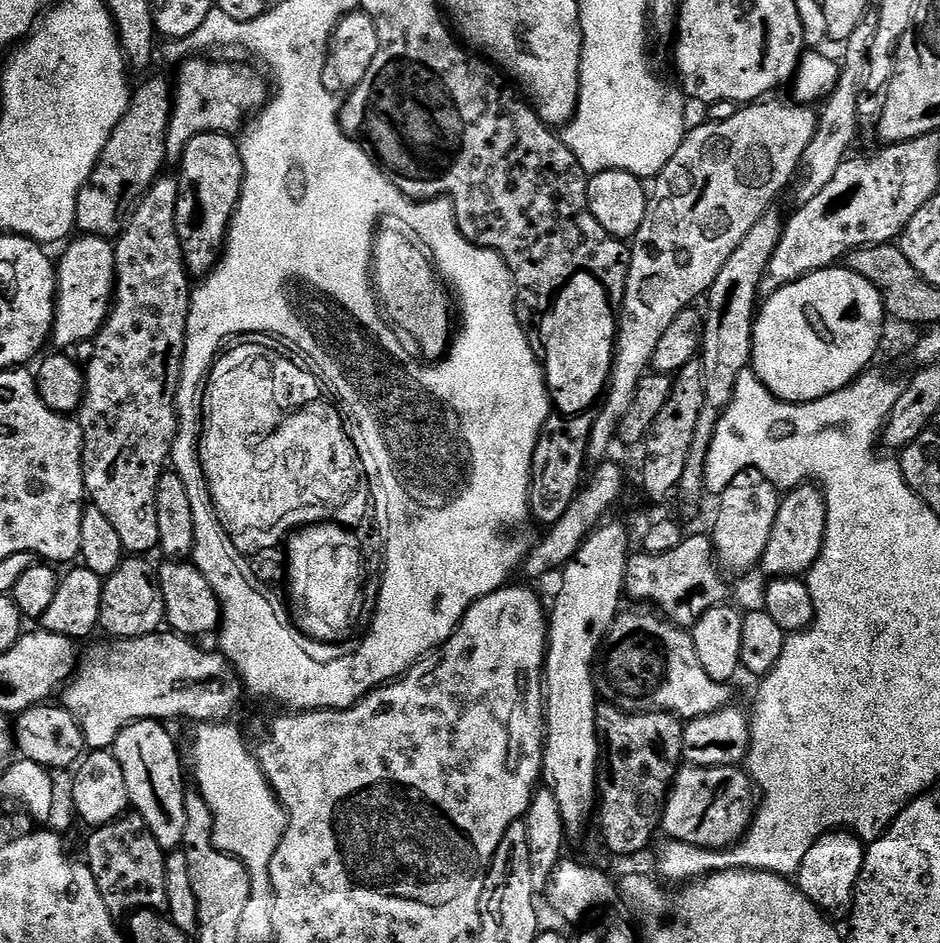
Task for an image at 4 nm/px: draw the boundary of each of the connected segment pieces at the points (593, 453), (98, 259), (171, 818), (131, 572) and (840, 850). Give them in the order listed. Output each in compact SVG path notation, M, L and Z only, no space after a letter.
M753 102L741 107L734 118L703 122L685 135L678 154L666 162L666 166L654 177L648 197L648 209L642 226L630 240L630 259L626 290L622 307L618 312L616 330L616 355L612 358L612 374L608 378L604 399L592 417L592 429L588 435L588 460L600 462L617 439L622 418L634 402L638 382L651 369L654 350L664 331L674 322L682 310L693 307L696 299L703 297L708 287L718 278L718 270L726 266L726 258L738 250L738 242L750 234L750 226L773 207L776 195L793 183L800 167L800 159L806 154L806 146L814 138L818 127L815 107L800 102L792 104L768 104Z
M80 234L68 246L56 270L56 320L50 337L60 350L71 349L100 333L116 291L116 250L112 240Z
M139 720L126 726L118 734L114 754L118 758L118 766L122 766L128 802L135 815L144 819L160 848L176 850L183 845L186 834L186 785L176 740L164 728L167 727L158 720Z
M140 554L129 555L120 563L116 573L104 580L100 628L108 631L109 637L133 640L149 636L151 632L161 631L165 627L160 573L157 565L152 565L148 560L151 559Z
M833 830L828 832L810 850L806 850L806 858L802 858L800 871L796 873L795 883L825 913L833 914L839 908L851 909L856 895L856 883L862 874L864 865L865 841L852 835L851 832Z

